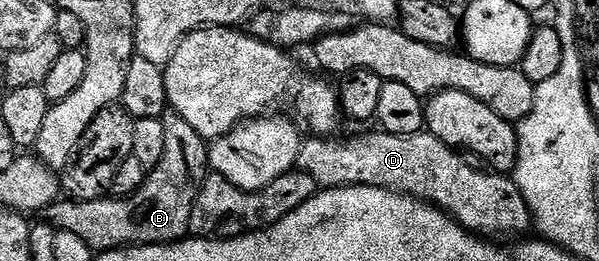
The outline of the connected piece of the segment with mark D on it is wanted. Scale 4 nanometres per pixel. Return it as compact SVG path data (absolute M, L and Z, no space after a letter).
M382 129L374 130L368 135L355 135L352 139L304 138L299 150L298 170L309 173L315 184L323 189L380 187L412 195L417 201L438 207L464 229L480 237L523 237L530 232L527 230L532 230L531 210L514 178L482 166L474 167L470 158L445 145L445 141L426 129L412 135L390 135Z

